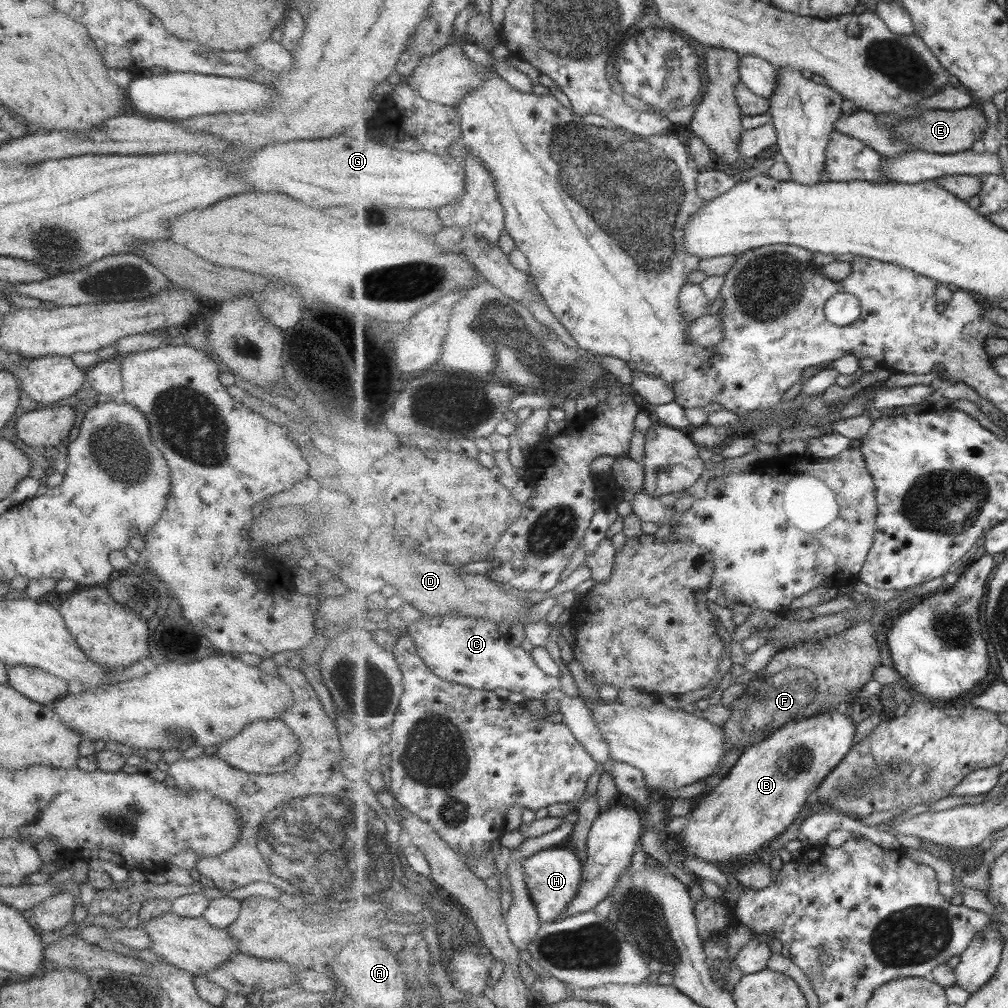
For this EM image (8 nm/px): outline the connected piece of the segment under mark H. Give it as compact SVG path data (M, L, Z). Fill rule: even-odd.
M566 842L552 848L547 848L525 859L523 862L525 879L531 892L531 897L537 906L542 923L561 919L563 912L567 912L571 902L579 894L583 880L584 864L575 855L575 850Z

